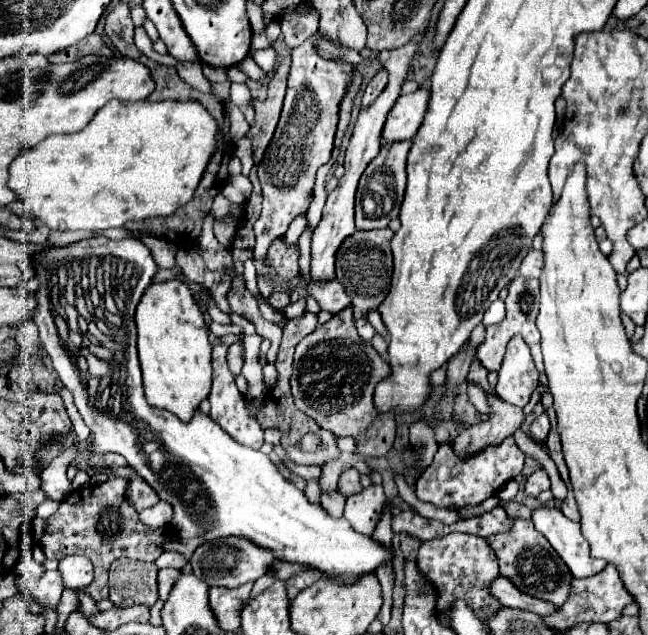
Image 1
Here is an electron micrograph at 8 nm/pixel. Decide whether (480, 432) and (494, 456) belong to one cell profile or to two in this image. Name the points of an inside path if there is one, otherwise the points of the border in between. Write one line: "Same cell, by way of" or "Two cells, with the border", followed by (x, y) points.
Two cells, with the border (454, 443), (455, 451), (462, 458), (465, 458), (480, 453), (485, 447), (497, 446), (507, 437), (512, 436)

